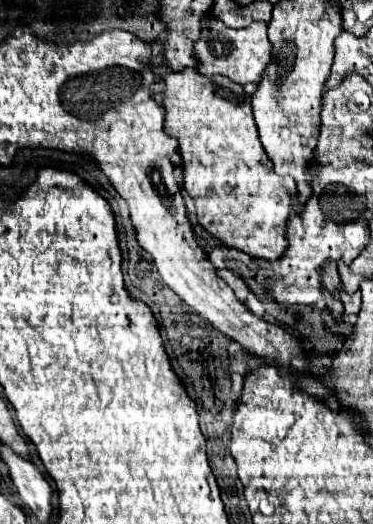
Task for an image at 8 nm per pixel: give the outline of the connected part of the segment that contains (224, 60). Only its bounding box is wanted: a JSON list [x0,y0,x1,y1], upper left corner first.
[196,20,272,84]

